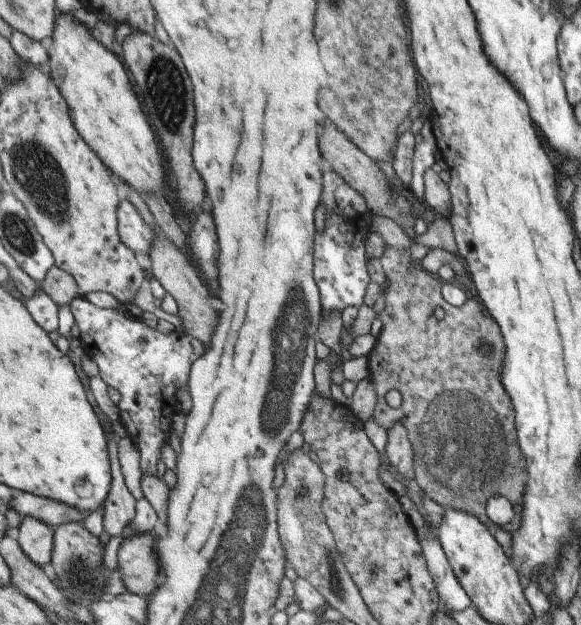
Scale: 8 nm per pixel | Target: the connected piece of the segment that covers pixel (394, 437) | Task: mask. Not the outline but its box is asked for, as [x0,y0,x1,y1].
[384,421,414,479]

